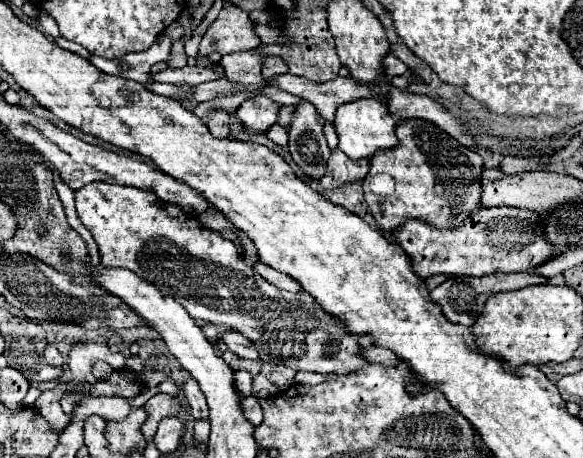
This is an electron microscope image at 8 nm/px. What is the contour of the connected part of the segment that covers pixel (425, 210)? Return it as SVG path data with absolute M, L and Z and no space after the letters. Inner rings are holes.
M421 119L401 121L397 125L397 137L399 137L399 147L395 147L393 151L379 151L371 159L371 169L367 173L367 179L363 181L369 213L373 215L377 227L385 233L387 239L393 239L391 233L397 231L409 219L431 223L437 229L457 229L459 225L463 225L465 217L481 209L483 157L477 151L463 147L457 139L449 137L433 123Z

